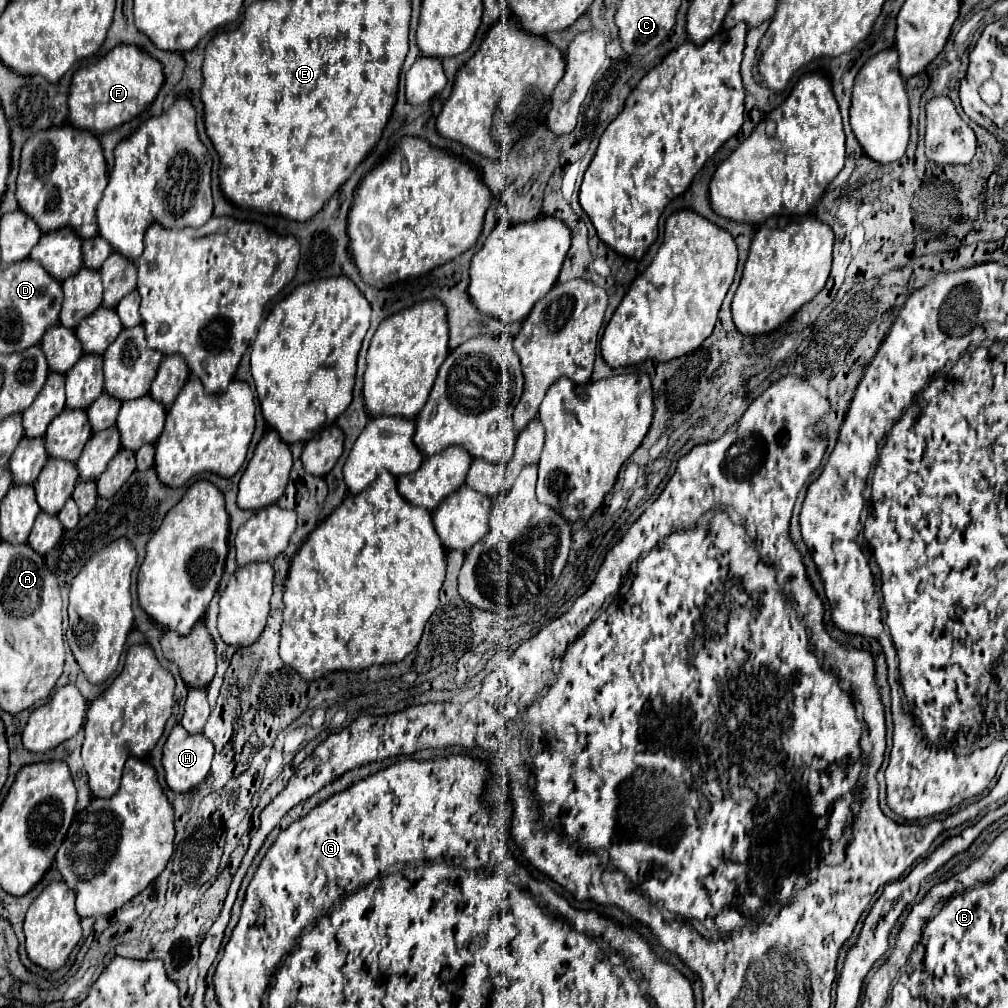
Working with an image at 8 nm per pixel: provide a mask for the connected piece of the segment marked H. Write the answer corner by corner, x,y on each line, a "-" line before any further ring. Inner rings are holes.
176,724
164,744
164,778
172,792
190,792
210,772
214,746
202,734
188,734

